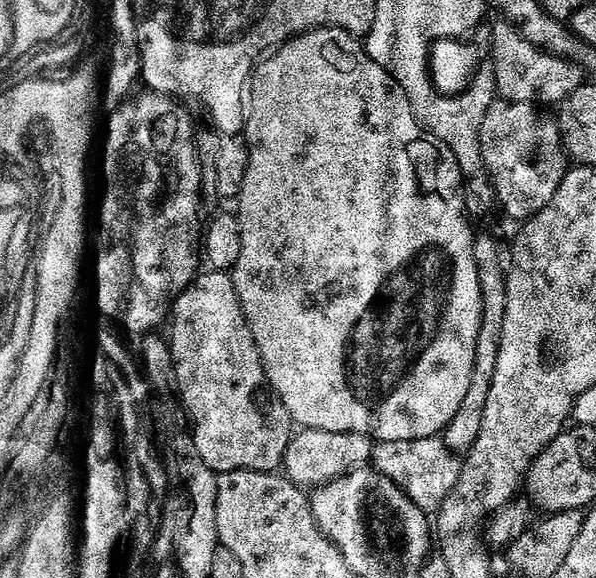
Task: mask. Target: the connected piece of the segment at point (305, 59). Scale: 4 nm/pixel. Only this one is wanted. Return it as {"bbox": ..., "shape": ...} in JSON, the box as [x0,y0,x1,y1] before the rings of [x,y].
{"bbox":[229,27,481,441],"shape":[[[312,27],[310,31],[301,31],[292,39],[280,43],[266,57],[260,58],[249,78],[249,110],[245,115],[245,138],[249,149],[249,169],[245,169],[245,181],[237,196],[237,214],[241,225],[241,253],[237,257],[237,265],[231,268],[229,274],[237,289],[237,297],[241,301],[241,309],[245,313],[245,321],[249,321],[249,329],[253,333],[253,341],[257,341],[257,353],[263,362],[267,384],[275,390],[275,395],[285,405],[292,420],[300,428],[312,427],[326,431],[348,431],[349,433],[365,433],[372,440],[394,441],[413,438],[429,438],[438,436],[445,425],[461,409],[461,401],[469,389],[469,377],[473,377],[473,355],[477,349],[477,331],[481,329],[481,285],[477,285],[477,265],[473,262],[473,241],[476,232],[471,231],[472,220],[461,217],[459,211],[437,211],[447,217],[433,217],[433,211],[425,211],[425,199],[417,199],[419,195],[407,195],[413,191],[465,191],[465,177],[457,165],[457,157],[449,153],[449,145],[445,145],[433,133],[429,133],[417,121],[413,109],[409,105],[409,97],[405,89],[373,57],[369,57],[366,46],[356,36],[350,35],[340,27]]]}

